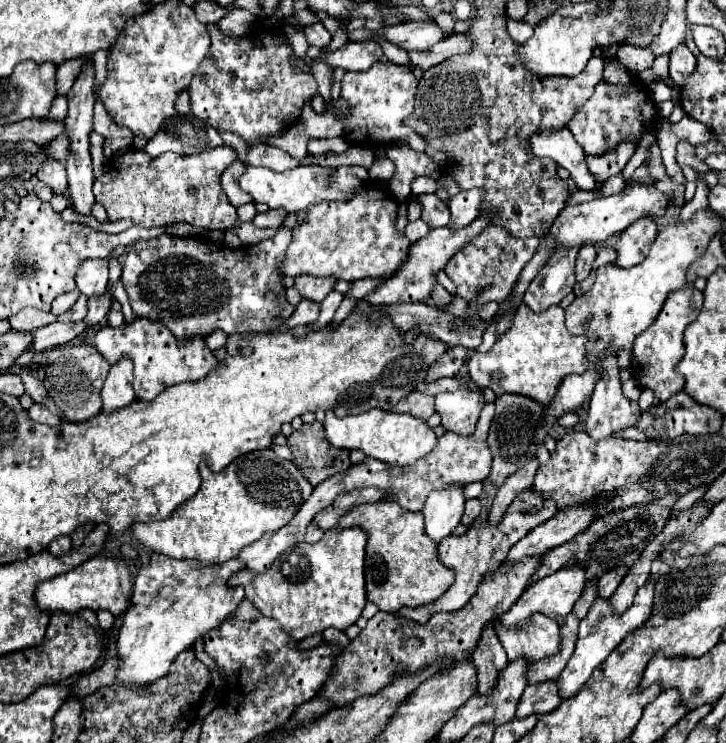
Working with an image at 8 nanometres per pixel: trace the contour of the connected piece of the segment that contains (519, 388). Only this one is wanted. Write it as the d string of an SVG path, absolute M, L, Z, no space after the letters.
M525 304L517 306L509 328L497 338L489 352L471 352L467 366L475 386L491 388L497 396L503 392L525 394L537 402L547 404L567 374L583 374L587 370L585 358L587 336L573 336L565 328L561 306L549 306L535 314Z

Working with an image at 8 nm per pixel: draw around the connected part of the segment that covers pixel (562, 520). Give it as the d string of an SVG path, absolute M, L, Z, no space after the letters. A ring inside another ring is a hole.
M577 506L571 510L563 510L563 514L555 514L555 518L535 526L521 538L507 554L505 562L521 562L527 556L541 556L555 546L575 538L593 522L593 508L591 506Z

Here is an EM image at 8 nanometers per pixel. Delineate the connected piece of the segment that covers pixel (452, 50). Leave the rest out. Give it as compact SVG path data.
M451 34L445 40L437 42L425 52L409 52L409 58L413 64L421 66L423 70L429 70L435 64L441 64L443 60L455 56L455 54L469 54L473 50L473 42L467 34Z

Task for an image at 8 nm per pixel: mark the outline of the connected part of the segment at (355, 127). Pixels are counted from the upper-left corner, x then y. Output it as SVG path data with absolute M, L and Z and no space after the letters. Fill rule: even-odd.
M377 62L367 72L345 72L341 80L341 98L349 108L337 110L337 116L343 122L343 138L349 144L367 146L371 150L389 148L397 142L403 142L417 152L425 152L427 140L405 124L405 118L411 116L415 106L417 82L419 80L407 66L389 62Z

